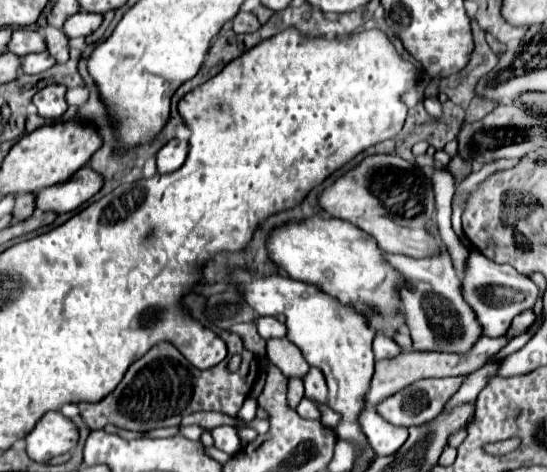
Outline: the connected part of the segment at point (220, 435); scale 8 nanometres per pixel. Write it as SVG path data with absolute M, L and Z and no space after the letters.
M219 425L211 431L213 439L215 439L215 447L225 451L225 453L231 453L235 455L241 447L241 441L239 441L239 435L237 435L237 429L235 427L229 427L229 425Z

